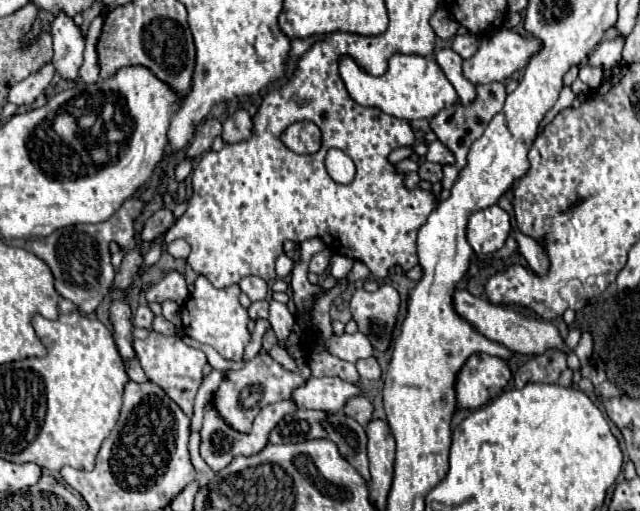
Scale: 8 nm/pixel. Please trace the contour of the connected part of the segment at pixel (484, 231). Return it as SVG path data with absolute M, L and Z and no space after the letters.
M491 205L487 209L479 209L469 217L467 223L467 241L473 251L479 253L495 253L503 247L507 235L511 231L509 215L499 205Z

